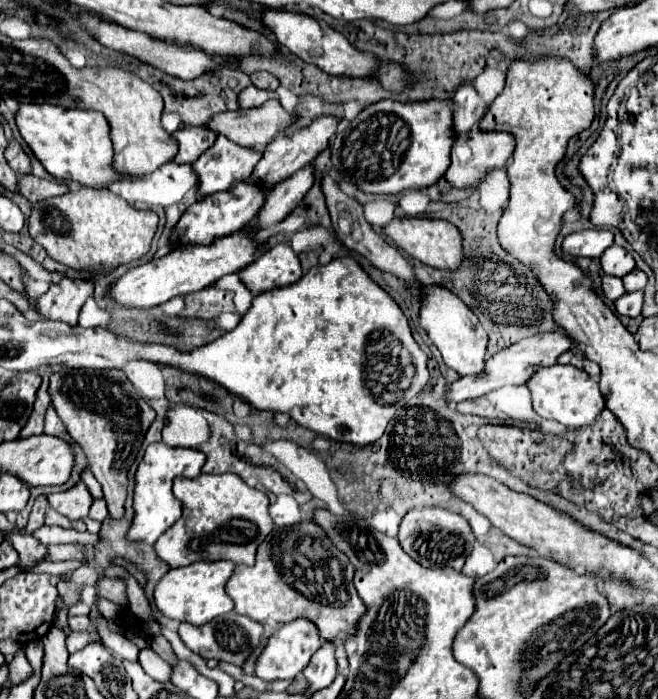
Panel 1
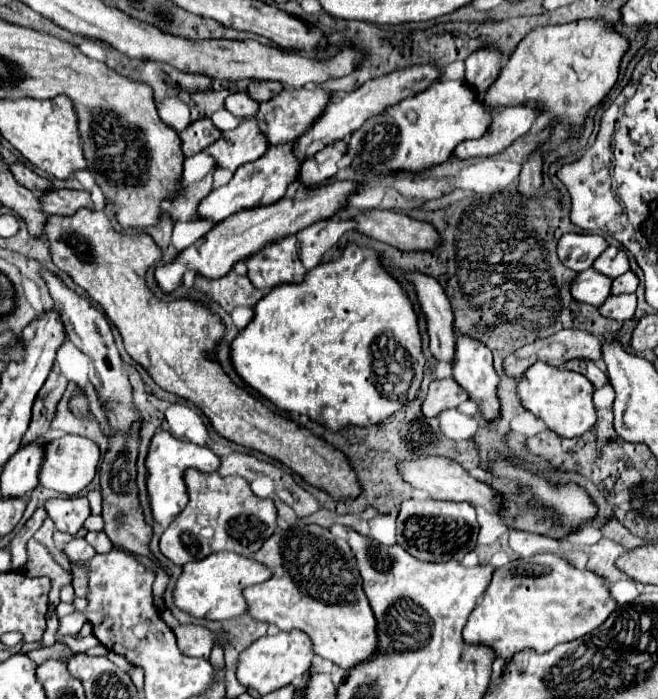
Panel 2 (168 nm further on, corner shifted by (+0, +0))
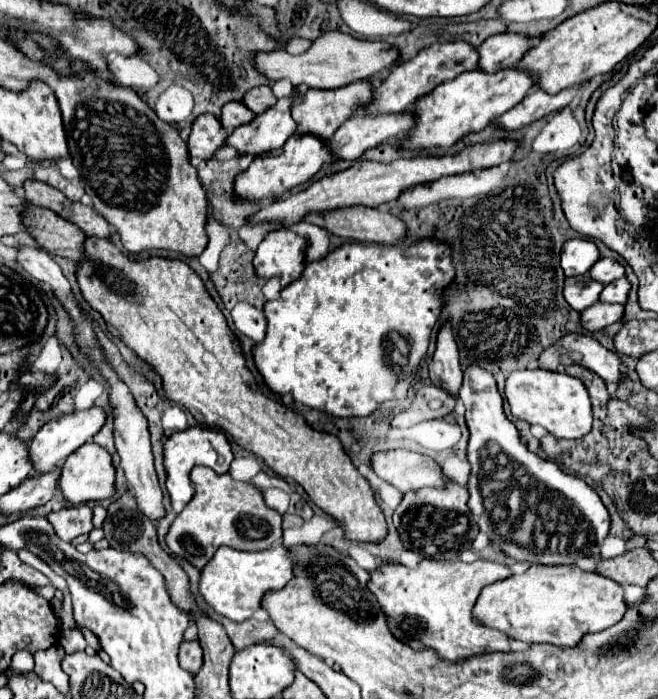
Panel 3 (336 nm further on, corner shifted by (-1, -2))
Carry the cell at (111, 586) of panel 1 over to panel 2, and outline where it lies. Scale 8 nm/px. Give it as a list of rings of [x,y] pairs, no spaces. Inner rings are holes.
[[[35,539],[27,541],[27,563],[23,567],[23,573],[29,577],[49,577],[51,579],[51,603],[59,603],[59,589],[67,583],[71,583],[71,575],[67,575],[49,555],[49,551],[39,545]]]

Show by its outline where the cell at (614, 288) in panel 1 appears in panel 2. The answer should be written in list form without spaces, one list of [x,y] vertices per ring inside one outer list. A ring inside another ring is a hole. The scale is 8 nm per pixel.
[[[593,267],[583,273],[577,273],[575,281],[571,283],[571,295],[575,297],[575,301],[583,301],[595,307],[599,307],[609,297],[609,293],[611,293],[611,279],[601,275]]]

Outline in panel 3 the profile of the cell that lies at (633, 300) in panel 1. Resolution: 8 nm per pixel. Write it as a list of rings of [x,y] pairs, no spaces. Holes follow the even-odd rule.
[[[598,301],[582,313],[582,323],[588,331],[600,331],[608,325],[618,323],[622,317],[624,317],[624,305],[618,305],[618,303],[612,305],[612,303]]]

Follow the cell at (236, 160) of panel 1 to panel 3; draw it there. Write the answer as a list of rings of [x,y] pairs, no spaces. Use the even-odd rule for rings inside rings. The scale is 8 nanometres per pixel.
[[[284,97],[268,111],[256,115],[252,123],[236,127],[224,145],[236,149],[238,155],[258,157],[282,147],[294,129],[296,123],[290,117],[290,97]]]

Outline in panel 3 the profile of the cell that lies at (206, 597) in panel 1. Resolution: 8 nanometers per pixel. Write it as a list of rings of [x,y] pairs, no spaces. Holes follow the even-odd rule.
[[[272,545],[266,551],[244,553],[230,547],[220,547],[214,557],[200,569],[198,591],[204,601],[230,621],[246,621],[260,607],[266,591],[282,589],[292,579],[292,563],[284,545]]]

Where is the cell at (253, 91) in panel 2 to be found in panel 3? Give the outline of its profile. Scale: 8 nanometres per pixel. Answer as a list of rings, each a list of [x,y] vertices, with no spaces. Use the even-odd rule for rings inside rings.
[[[260,85],[260,87],[254,87],[250,89],[246,95],[244,95],[244,105],[254,111],[254,113],[264,113],[266,109],[270,109],[274,103],[276,103],[276,97],[270,89],[270,85]]]

